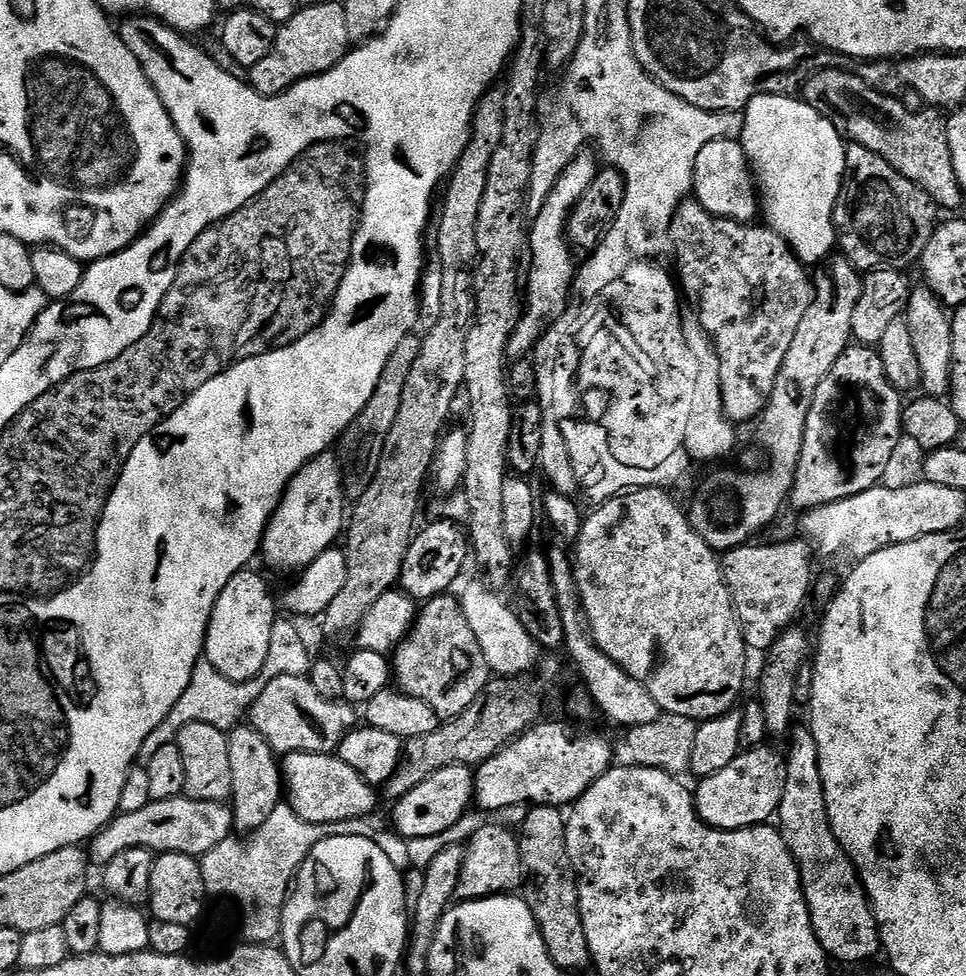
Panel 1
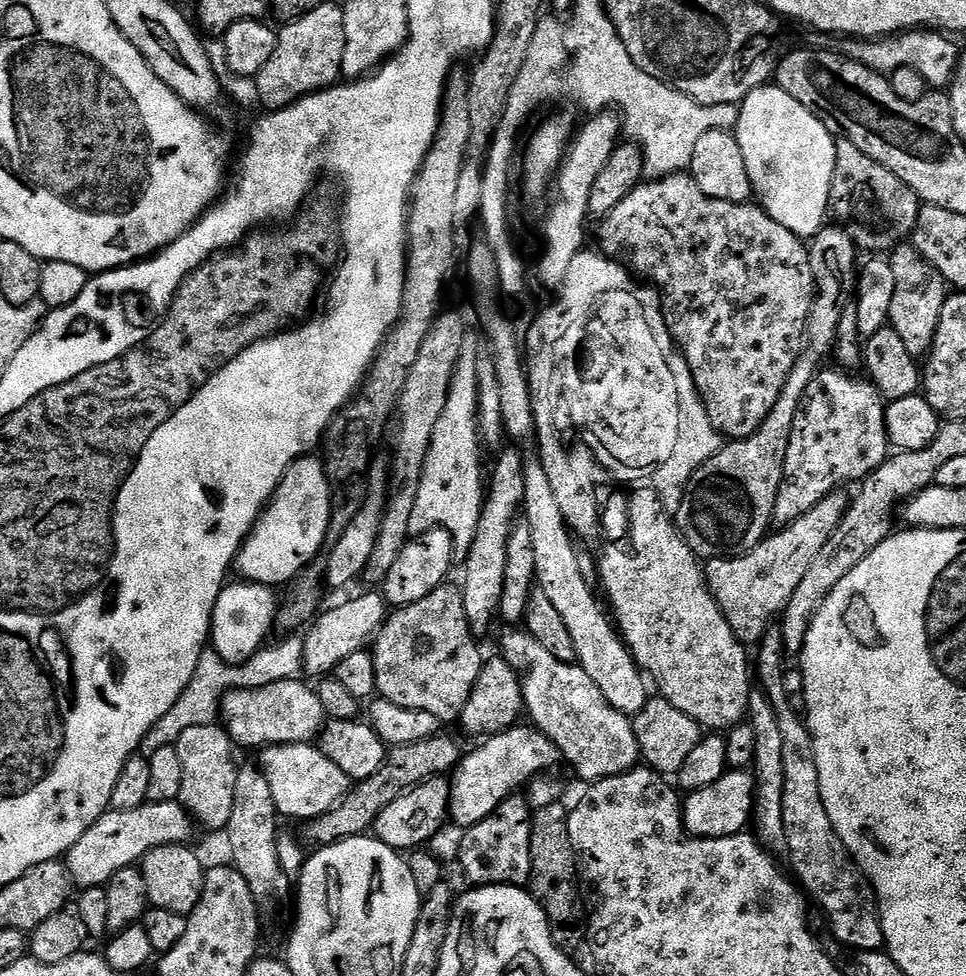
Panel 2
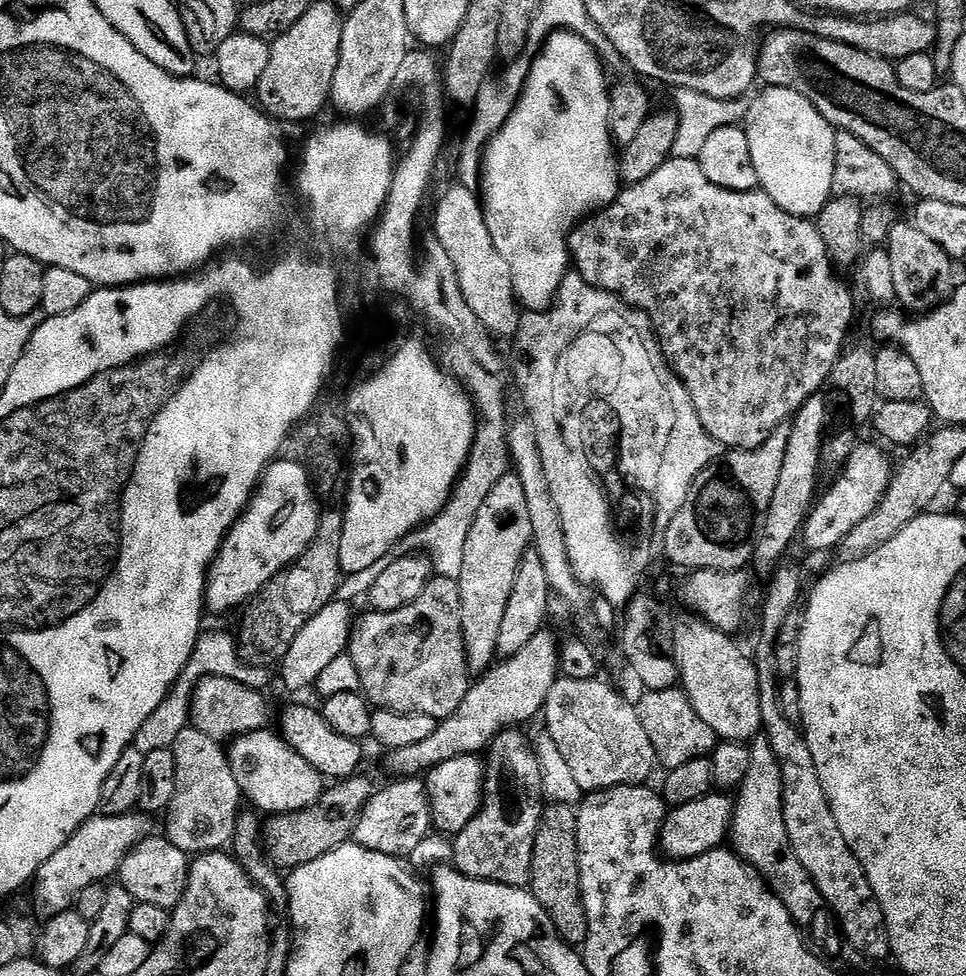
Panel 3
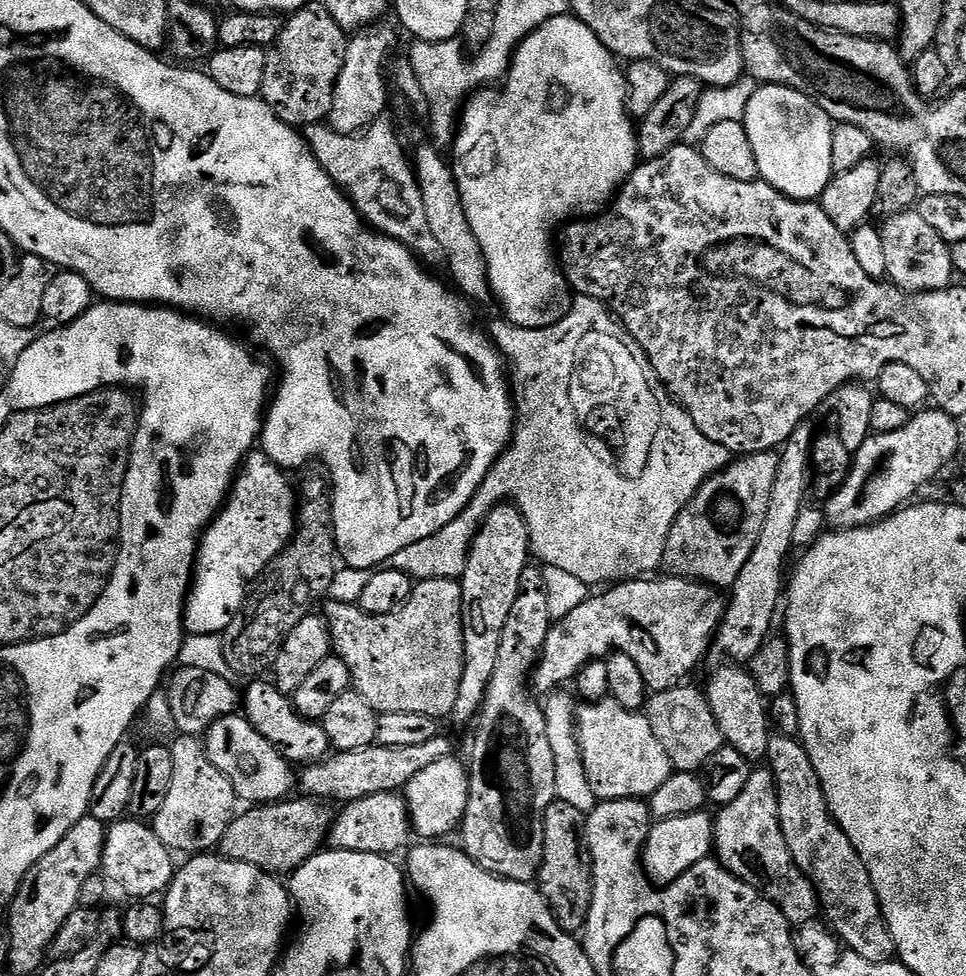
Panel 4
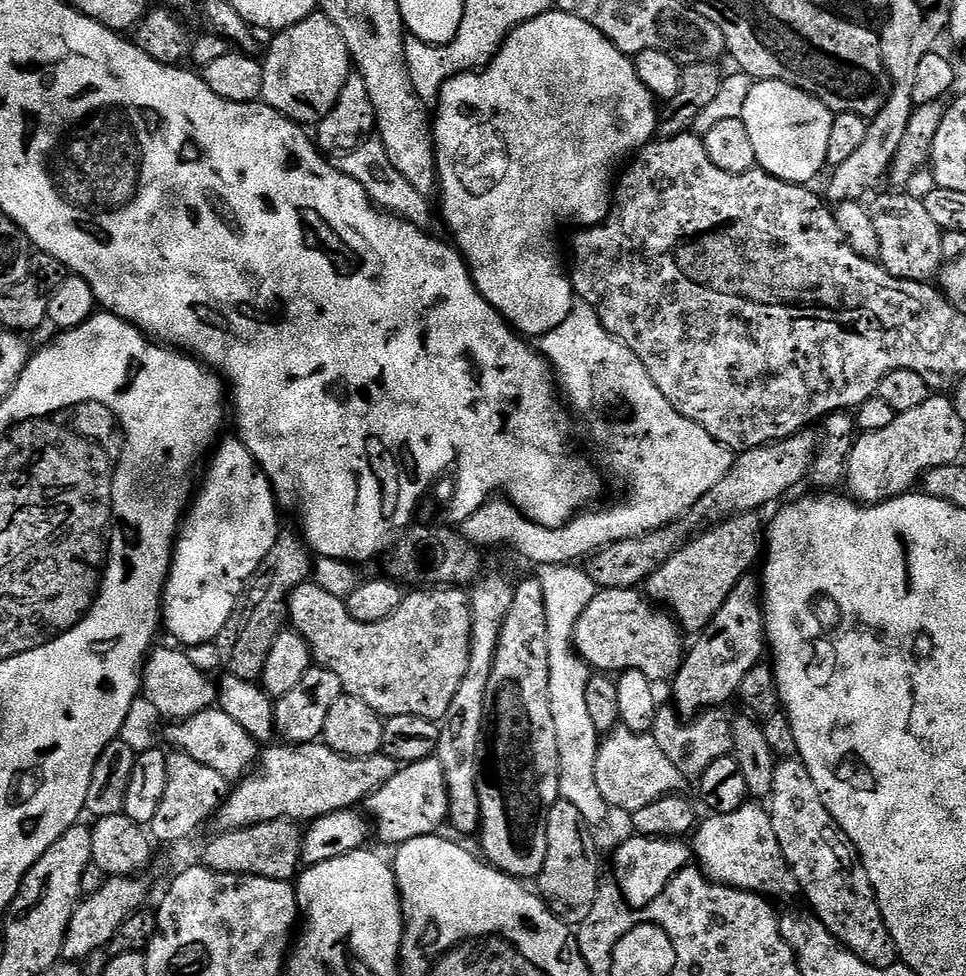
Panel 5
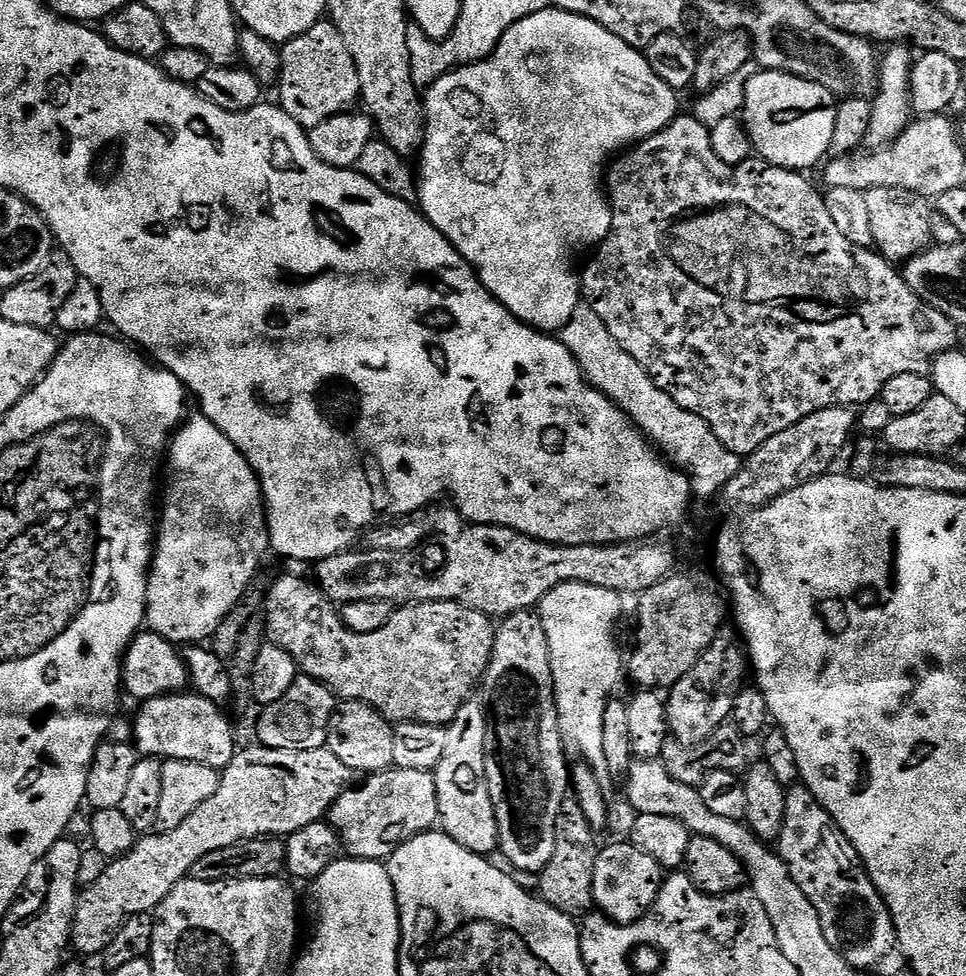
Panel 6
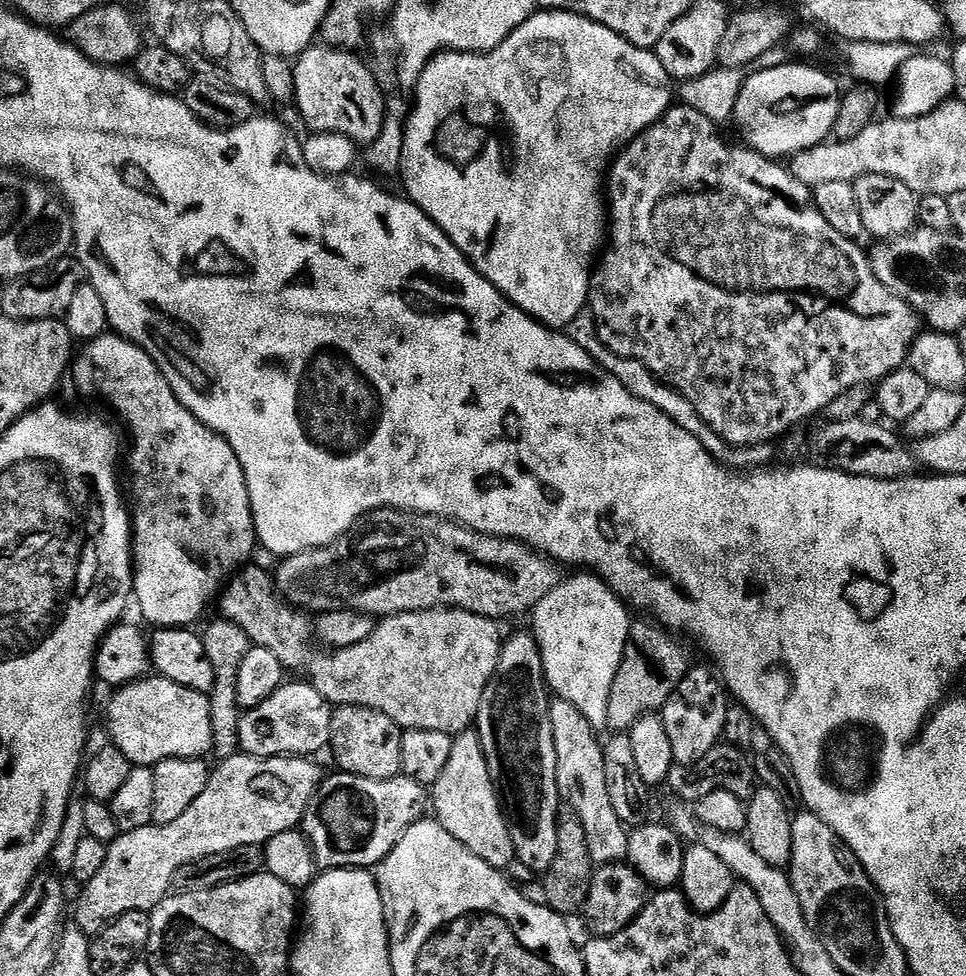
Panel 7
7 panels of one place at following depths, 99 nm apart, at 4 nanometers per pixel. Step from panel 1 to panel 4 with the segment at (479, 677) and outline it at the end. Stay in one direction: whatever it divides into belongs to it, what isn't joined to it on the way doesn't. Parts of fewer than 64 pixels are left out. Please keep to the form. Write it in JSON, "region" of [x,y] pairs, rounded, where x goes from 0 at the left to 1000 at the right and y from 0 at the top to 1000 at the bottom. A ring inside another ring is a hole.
{"region":[[[475,593],[434,595],[422,616],[404,629],[383,629],[376,627],[372,618],[355,619],[345,614],[341,614],[334,623],[333,630],[340,636],[344,651],[344,668],[358,678],[364,705],[387,723],[390,732],[467,735],[480,685]]]}

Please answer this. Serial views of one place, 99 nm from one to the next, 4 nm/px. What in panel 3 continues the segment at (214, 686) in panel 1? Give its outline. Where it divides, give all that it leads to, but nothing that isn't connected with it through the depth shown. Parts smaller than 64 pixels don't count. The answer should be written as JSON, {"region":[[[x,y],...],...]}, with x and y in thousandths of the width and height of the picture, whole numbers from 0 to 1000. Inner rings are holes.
{"region":[[[208,647],[197,670],[197,678],[193,678],[188,691],[182,697],[182,702],[176,707],[176,711],[172,711],[172,715],[168,715],[168,723],[164,723],[164,727],[159,727],[159,732],[155,732],[151,740],[147,740],[147,748],[143,748],[139,765],[148,775],[156,773],[159,768],[172,768],[178,765],[180,756],[184,756],[184,752],[188,752],[188,748],[196,745],[195,722],[199,719],[199,708],[207,697],[218,693],[238,695],[242,699],[251,699],[255,703],[270,707],[277,707],[282,701],[282,693],[284,697],[282,684],[264,684],[251,675],[245,657],[241,653],[239,656],[232,648]]]}

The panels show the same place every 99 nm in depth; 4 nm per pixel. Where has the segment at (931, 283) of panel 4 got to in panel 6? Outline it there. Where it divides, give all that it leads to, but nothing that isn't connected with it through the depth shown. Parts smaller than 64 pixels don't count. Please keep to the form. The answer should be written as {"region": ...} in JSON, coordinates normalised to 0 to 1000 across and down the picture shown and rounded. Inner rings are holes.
{"region":[[[909,191],[905,195],[895,197],[894,202],[901,218],[903,248],[916,266],[939,268],[965,250],[963,223],[966,214],[958,202],[942,195],[930,195],[921,191]]]}

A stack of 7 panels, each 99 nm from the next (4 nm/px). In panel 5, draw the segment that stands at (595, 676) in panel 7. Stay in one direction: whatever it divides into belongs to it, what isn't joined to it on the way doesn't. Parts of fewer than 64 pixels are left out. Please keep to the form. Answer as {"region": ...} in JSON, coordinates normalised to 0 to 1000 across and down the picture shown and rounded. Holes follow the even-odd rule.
{"region":[[[592,578],[558,579],[555,592],[561,597],[565,643],[568,647],[569,730],[578,755],[580,817],[593,823],[601,831],[602,838],[614,848],[619,848],[631,835],[631,829],[618,805],[621,751],[615,746],[607,720],[607,703],[613,689],[597,671],[593,661],[593,645],[596,644],[598,633],[617,611],[619,603],[606,583]]]}

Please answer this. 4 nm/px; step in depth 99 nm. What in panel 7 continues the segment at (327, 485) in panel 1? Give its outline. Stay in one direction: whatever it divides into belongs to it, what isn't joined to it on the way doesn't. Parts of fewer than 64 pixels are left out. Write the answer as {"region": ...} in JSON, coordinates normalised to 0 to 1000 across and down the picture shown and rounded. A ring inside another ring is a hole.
{"region":[[[109,342],[107,344],[102,344],[100,348],[94,349],[90,353],[91,357],[87,361],[87,366],[80,368],[77,373],[77,381],[79,377],[79,393],[84,398],[85,401],[88,402],[89,405],[95,406],[100,402],[101,405],[105,406],[106,409],[109,410],[110,413],[113,414],[114,417],[117,418],[118,421],[124,425],[124,430],[126,433],[133,438],[133,443],[137,446],[137,460],[131,460],[130,463],[130,475],[133,471],[133,484],[137,487],[137,512],[135,511],[135,570],[139,575],[139,589],[136,591],[135,598],[139,603],[139,619],[145,622],[145,627],[149,630],[148,638],[150,640],[157,639],[156,642],[158,644],[163,643],[193,643],[199,640],[202,640],[202,635],[206,633],[207,630],[210,629],[211,626],[214,625],[215,622],[220,622],[222,616],[227,612],[234,595],[252,579],[254,576],[260,575],[261,565],[264,564],[267,558],[267,554],[265,551],[265,540],[263,539],[263,531],[261,530],[261,515],[259,514],[259,506],[257,505],[257,499],[255,498],[255,486],[251,482],[251,473],[246,473],[246,469],[242,465],[242,461],[237,455],[229,449],[227,445],[225,445],[222,441],[217,441],[210,434],[209,431],[204,428],[201,424],[197,424],[197,420],[193,420],[193,416],[188,416],[188,412],[186,409],[180,404],[180,400],[176,395],[176,391],[172,391],[172,387],[168,383],[168,379],[164,379],[164,375],[159,371],[159,367],[155,367],[155,363],[151,363],[151,359],[147,359],[142,355],[139,350],[135,350],[128,344],[122,344],[119,342]]]}

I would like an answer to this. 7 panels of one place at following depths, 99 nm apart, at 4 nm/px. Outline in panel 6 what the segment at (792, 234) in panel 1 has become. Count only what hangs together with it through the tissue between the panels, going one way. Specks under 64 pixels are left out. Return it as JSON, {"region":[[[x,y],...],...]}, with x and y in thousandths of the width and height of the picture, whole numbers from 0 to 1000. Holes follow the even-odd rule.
{"region":[[[787,72],[781,80],[776,80],[772,88],[768,126],[774,132],[774,139],[778,143],[780,153],[785,157],[786,163],[793,164],[797,168],[804,168],[806,172],[836,174],[832,172],[841,172],[845,167],[848,169],[857,160],[866,106],[866,98],[859,92],[855,92],[855,88],[813,74]]]}

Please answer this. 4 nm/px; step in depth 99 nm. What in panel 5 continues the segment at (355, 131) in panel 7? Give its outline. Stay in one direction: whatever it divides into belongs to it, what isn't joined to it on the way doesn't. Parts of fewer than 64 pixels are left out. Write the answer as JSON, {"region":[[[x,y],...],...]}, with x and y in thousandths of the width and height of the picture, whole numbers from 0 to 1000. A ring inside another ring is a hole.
{"region":[[[323,12],[313,23],[285,34],[277,45],[277,54],[271,57],[271,96],[269,102],[297,123],[312,129],[331,126],[350,105],[350,96],[365,77],[364,56],[354,39],[354,31],[342,23],[336,12]]]}

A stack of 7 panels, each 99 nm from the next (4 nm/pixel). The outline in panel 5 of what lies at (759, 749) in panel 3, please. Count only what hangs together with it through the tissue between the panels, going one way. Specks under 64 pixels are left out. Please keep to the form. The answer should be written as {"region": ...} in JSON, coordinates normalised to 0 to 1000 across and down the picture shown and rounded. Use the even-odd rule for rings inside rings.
{"region":[[[775,822],[756,834],[733,834],[722,843],[714,857],[714,868],[726,893],[742,906],[767,910],[792,919],[829,917],[826,904],[805,867],[799,833],[790,823]]]}

